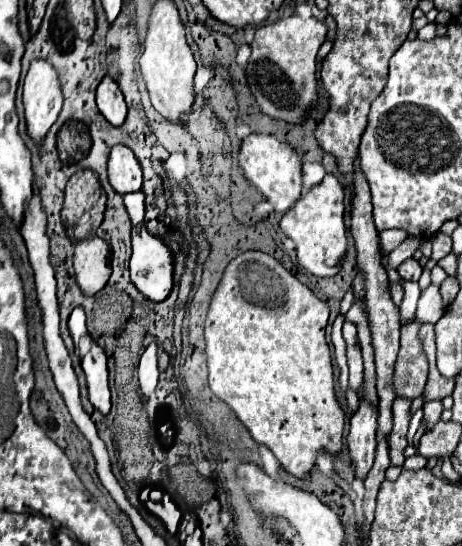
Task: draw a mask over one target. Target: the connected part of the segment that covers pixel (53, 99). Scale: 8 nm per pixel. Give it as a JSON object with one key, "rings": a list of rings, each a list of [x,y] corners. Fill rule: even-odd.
{"rings":[[[36,60],[24,78],[24,118],[26,132],[36,146],[42,146],[48,130],[56,122],[62,108],[62,92],[58,84],[58,74],[54,68]]]}

